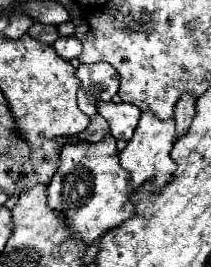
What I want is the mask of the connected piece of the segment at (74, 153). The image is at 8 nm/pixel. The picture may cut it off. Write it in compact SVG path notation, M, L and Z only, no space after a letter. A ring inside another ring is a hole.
M106 135L100 143L66 145L60 151L60 167L48 185L48 205L66 219L76 239L92 245L104 231L122 225L134 215L130 193L128 173L118 163L116 139Z

